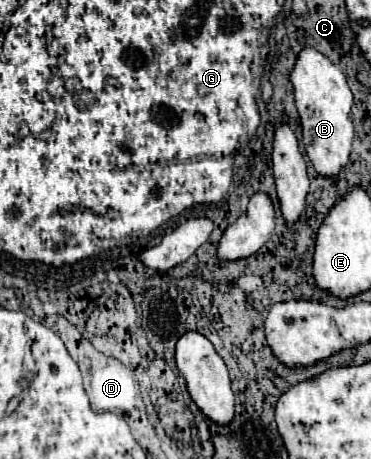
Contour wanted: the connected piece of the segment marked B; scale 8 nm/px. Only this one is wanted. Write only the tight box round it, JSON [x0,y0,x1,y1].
[290,48,354,178]

